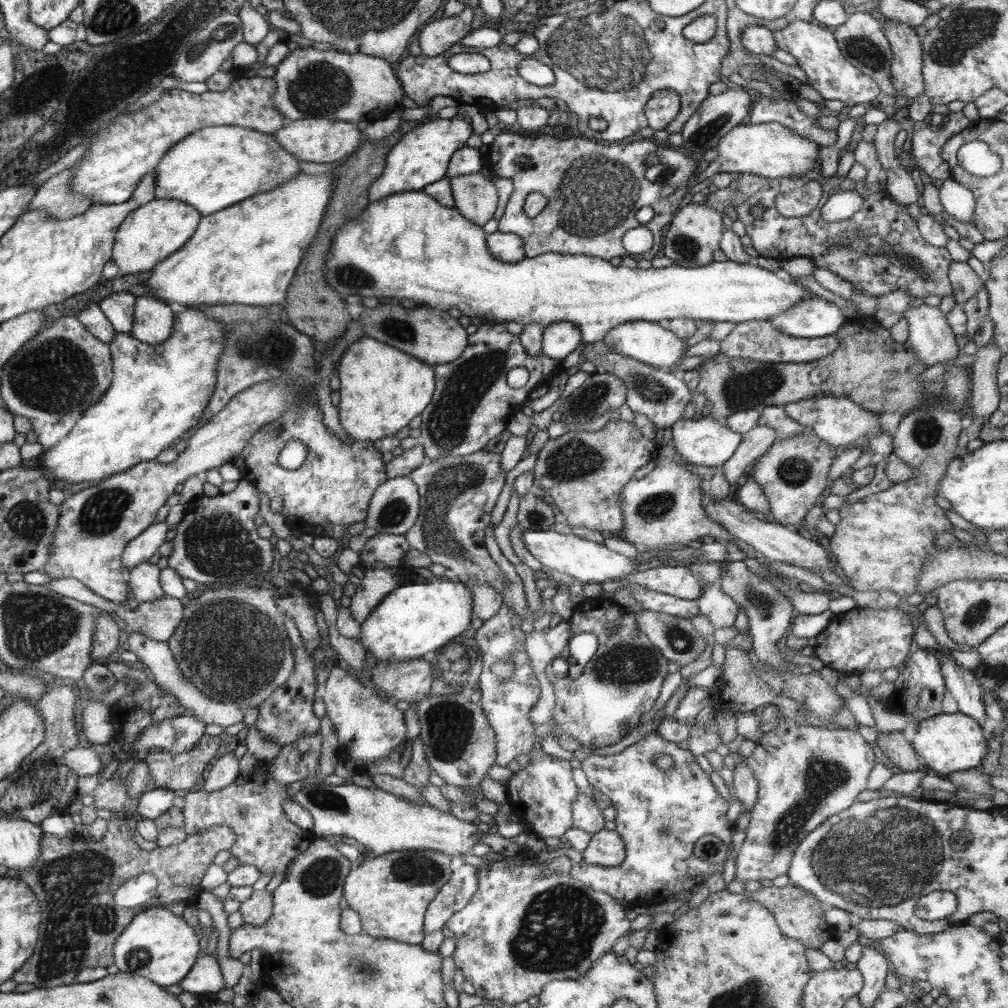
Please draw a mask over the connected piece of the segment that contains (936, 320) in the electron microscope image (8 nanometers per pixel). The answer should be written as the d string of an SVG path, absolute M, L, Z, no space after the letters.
M925 303L918 307L908 305L901 316L908 321L907 342L926 367L954 360L958 356L956 335L950 328L948 317L938 306Z

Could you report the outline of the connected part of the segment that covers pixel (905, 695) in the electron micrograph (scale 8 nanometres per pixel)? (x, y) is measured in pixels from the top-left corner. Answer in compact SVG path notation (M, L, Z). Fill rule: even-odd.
M915 648L908 660L900 668L894 683L894 692L886 703L893 712L902 712L906 716L914 716L916 722L942 714L942 700L946 692L945 677L941 671L941 661L928 649Z

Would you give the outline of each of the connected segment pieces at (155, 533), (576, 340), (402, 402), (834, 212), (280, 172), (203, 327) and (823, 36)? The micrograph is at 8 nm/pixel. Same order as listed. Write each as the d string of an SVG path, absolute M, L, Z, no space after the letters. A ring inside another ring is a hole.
M160 522L146 529L136 539L132 539L123 556L126 570L130 571L132 566L136 566L140 562L149 562L148 560L158 552L158 547L170 539L172 529L173 527L169 524Z
M570 321L550 323L545 326L541 350L544 355L562 361L582 344L582 334L578 325Z
M362 337L342 355L337 368L341 381L340 420L343 430L356 441L374 441L396 435L412 418L425 411L436 391L436 369L394 345Z
M844 189L828 197L822 205L821 217L835 223L851 217L862 208L864 197L854 189Z
M240 126L204 127L182 139L153 171L157 198L191 204L202 215L224 211L302 174L299 160L273 135Z
M192 307L184 308L182 311L175 313L175 316L176 320L173 326L173 334L171 334L170 338L166 339L164 343L150 345L134 338L131 334L117 332L117 338L114 338L113 342L109 344L113 357L113 383L109 387L109 391L101 397L101 400L97 404L94 404L93 407L90 407L81 419L77 421L72 432L70 432L61 443L54 444L53 448L48 448L43 452L40 468L44 468L46 474L52 474L52 476L58 480L74 482L74 484L78 484L78 482L92 482L92 480L103 480L110 475L117 475L118 473L128 471L130 468L137 466L138 463L154 460L154 458L158 456L158 452L162 452L164 448L168 449L170 444L174 444L178 438L182 438L194 424L200 425L200 416L206 409L217 382L216 364L220 353L222 353L224 335L226 335L229 330L224 330L222 324L212 317L208 317L206 312L200 312L200 310L196 310Z
M795 20L791 24L773 32L777 48L790 52L798 61L798 66L806 72L809 84L814 87L824 99L842 100L846 109L857 104L870 106L873 100L880 94L878 82L856 68L842 54L840 46L835 38L835 32L831 28L825 28L817 23Z

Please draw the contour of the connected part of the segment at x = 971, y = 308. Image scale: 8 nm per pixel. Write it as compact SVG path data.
M984 288L962 304L967 316L967 333L977 346L986 346L994 338L995 326L989 313L989 296Z

